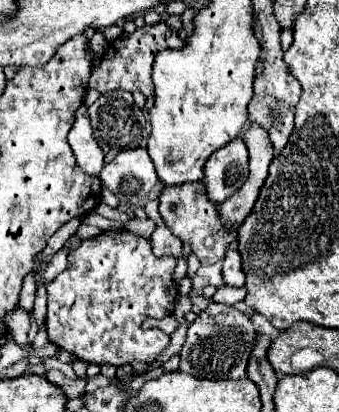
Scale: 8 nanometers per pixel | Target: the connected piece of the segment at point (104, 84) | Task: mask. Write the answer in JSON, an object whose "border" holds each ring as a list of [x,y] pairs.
{"border":[[[163,21],[155,25],[143,25],[135,33],[123,33],[119,39],[111,41],[101,63],[93,67],[89,87],[107,93],[113,89],[125,89],[125,91],[141,91],[145,97],[153,95],[153,83],[151,83],[151,65],[155,59],[155,53],[161,49],[179,49],[183,47],[183,41],[179,39],[177,31],[167,27]]]}

